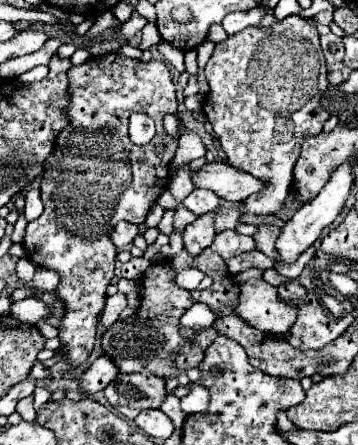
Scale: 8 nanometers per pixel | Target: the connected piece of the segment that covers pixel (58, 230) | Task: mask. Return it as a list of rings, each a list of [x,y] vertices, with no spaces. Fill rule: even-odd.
[[[111,52],[91,58],[81,66],[73,66],[67,76],[71,84],[71,106],[67,112],[69,126],[57,136],[55,152],[47,158],[45,174],[41,178],[41,200],[45,204],[45,210],[37,220],[27,224],[23,248],[31,262],[49,270],[57,270],[61,274],[57,294],[67,304],[67,310],[59,330],[59,340],[63,346],[57,350],[57,354],[65,356],[71,366],[79,366],[89,358],[93,350],[99,314],[105,306],[105,290],[113,278],[117,250],[109,240],[109,232],[121,220],[143,224],[153,202],[167,186],[167,178],[161,176],[169,176],[169,164],[175,156],[177,140],[165,134],[163,116],[165,112],[177,114],[177,100],[169,68],[161,60],[143,62]],[[135,110],[149,114],[157,126],[155,138],[145,146],[135,146],[127,136],[129,114]],[[161,142],[165,142],[165,154],[157,154],[157,146]]]

